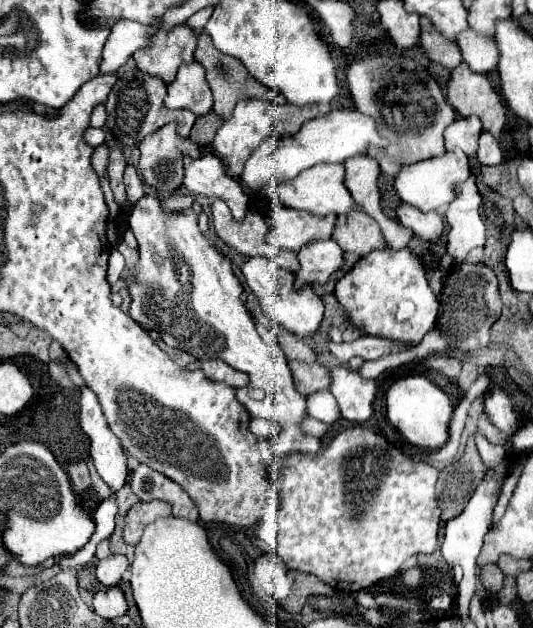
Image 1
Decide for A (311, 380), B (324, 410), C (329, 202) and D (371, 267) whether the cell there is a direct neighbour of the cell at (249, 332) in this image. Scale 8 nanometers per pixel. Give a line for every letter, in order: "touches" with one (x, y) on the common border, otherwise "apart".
A: touches (294, 381)
B: touches (307, 406)
C: apart
D: apart

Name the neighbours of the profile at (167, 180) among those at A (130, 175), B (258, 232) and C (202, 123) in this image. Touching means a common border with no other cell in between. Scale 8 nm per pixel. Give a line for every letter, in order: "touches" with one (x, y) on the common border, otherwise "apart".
A: touches (140, 176)
B: apart
C: touches (193, 141)

